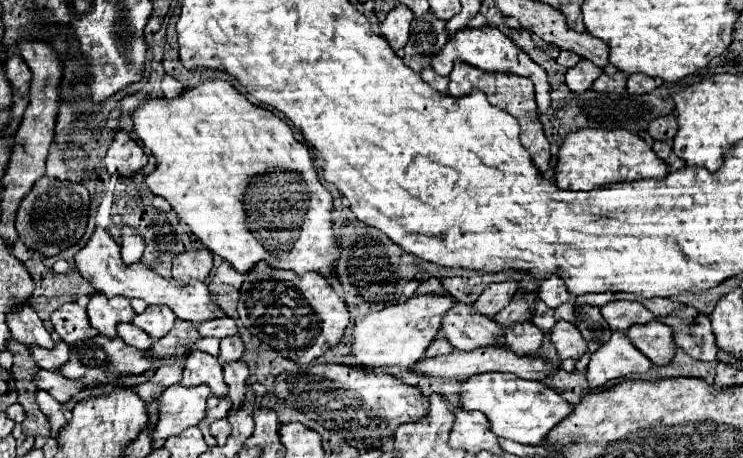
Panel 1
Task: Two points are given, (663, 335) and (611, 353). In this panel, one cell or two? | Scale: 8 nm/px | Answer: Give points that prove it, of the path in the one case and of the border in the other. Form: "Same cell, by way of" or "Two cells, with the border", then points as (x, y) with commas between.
Two cells, with the border (624, 331), (624, 334), (628, 336), (632, 344), (653, 363)

